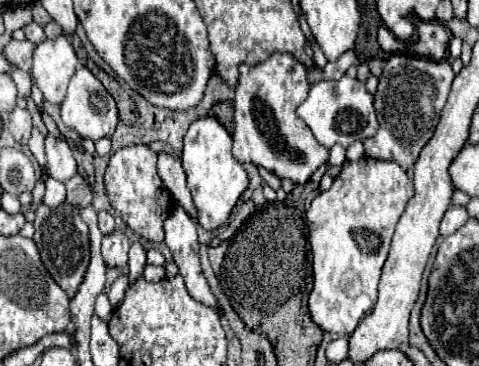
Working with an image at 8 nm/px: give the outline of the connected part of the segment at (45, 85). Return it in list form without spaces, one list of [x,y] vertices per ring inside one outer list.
[[[66,35],[44,39],[34,49],[32,77],[48,103],[62,103],[70,77],[78,67],[78,57]]]

